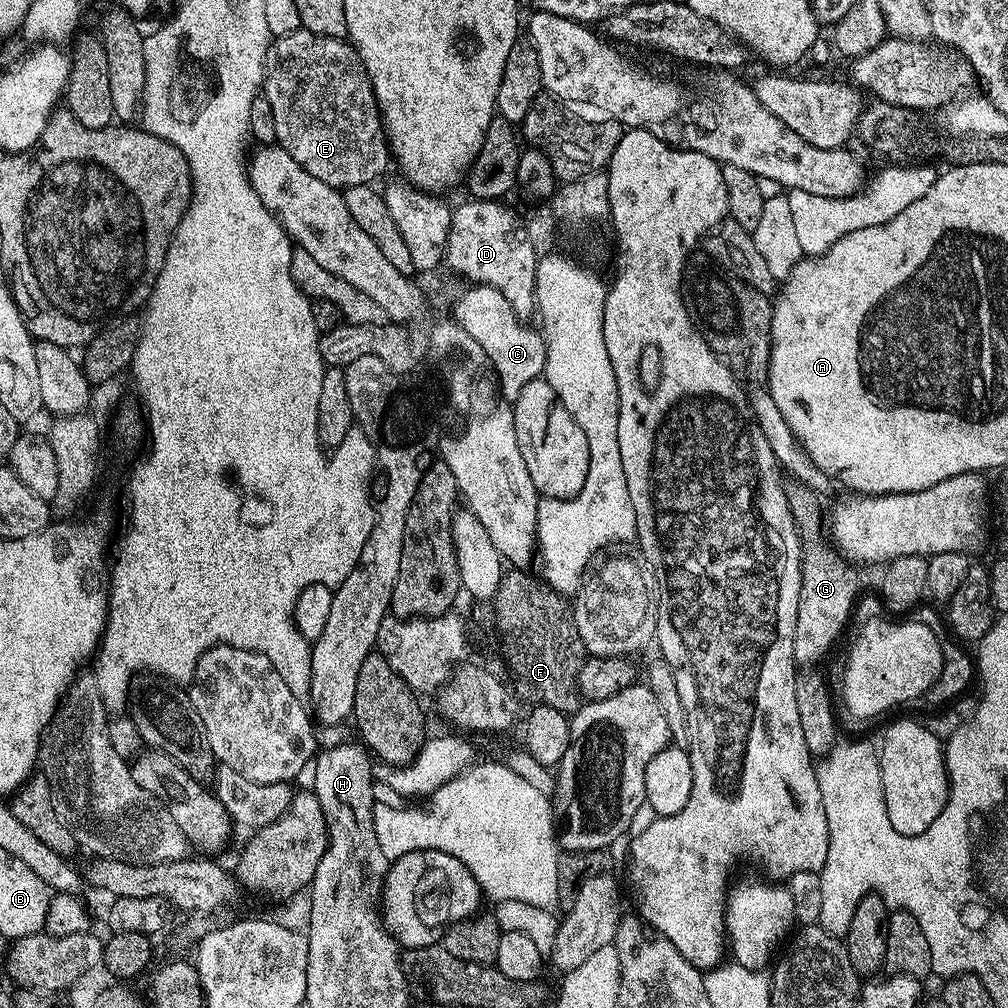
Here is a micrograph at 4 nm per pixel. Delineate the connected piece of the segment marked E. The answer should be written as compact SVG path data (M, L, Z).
M303 30L275 37L269 43L264 55L262 95L270 102L270 110L274 110L276 144L279 147L285 148L290 154L290 158L294 158L294 162L298 162L298 166L302 166L307 172L314 174L314 178L318 178L318 182L326 182L331 188L343 190L350 186L372 184L387 170L388 164L390 168L388 138L384 134L384 121L380 118L380 107L376 105L376 95L372 89L370 78L366 74L366 66L362 62L362 58L356 53L355 48L352 47L347 39L335 40L334 38L326 38L325 36L319 36L313 32L305 32Z

